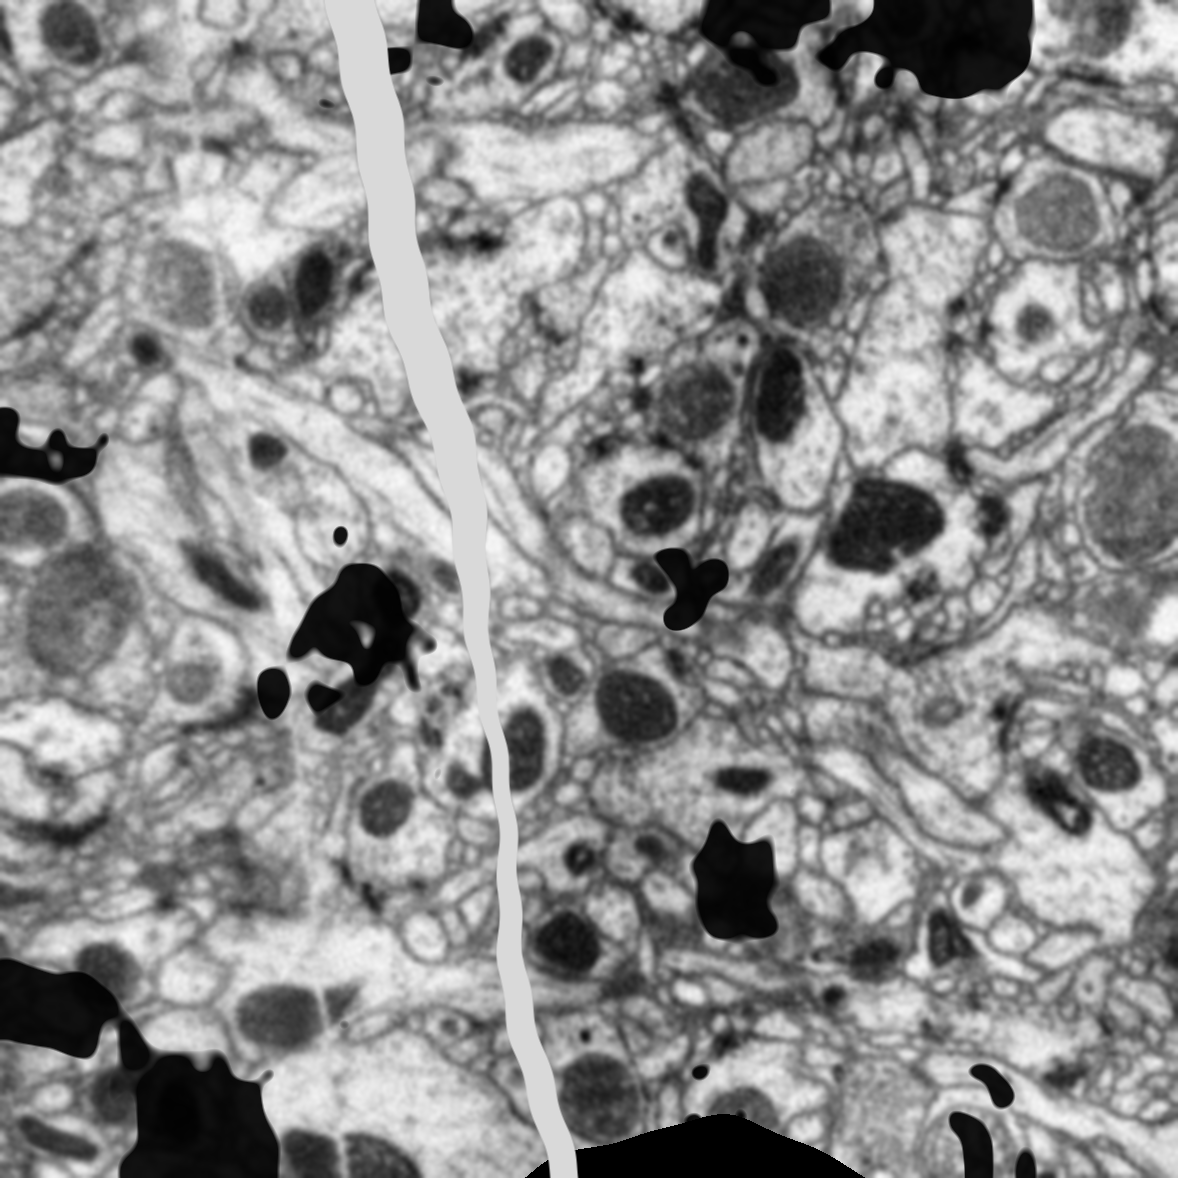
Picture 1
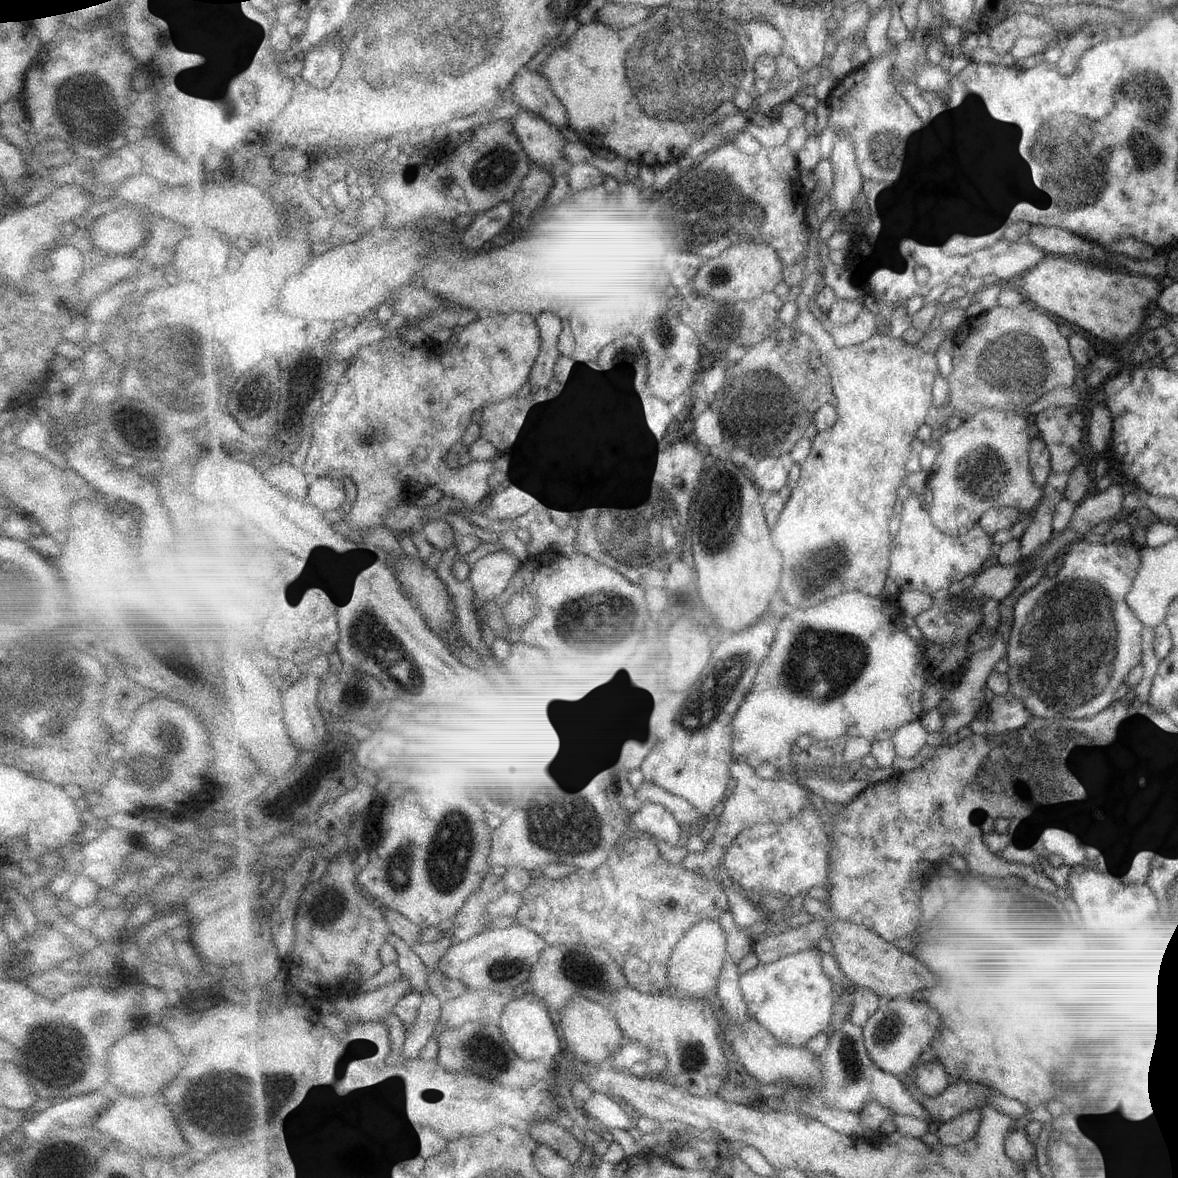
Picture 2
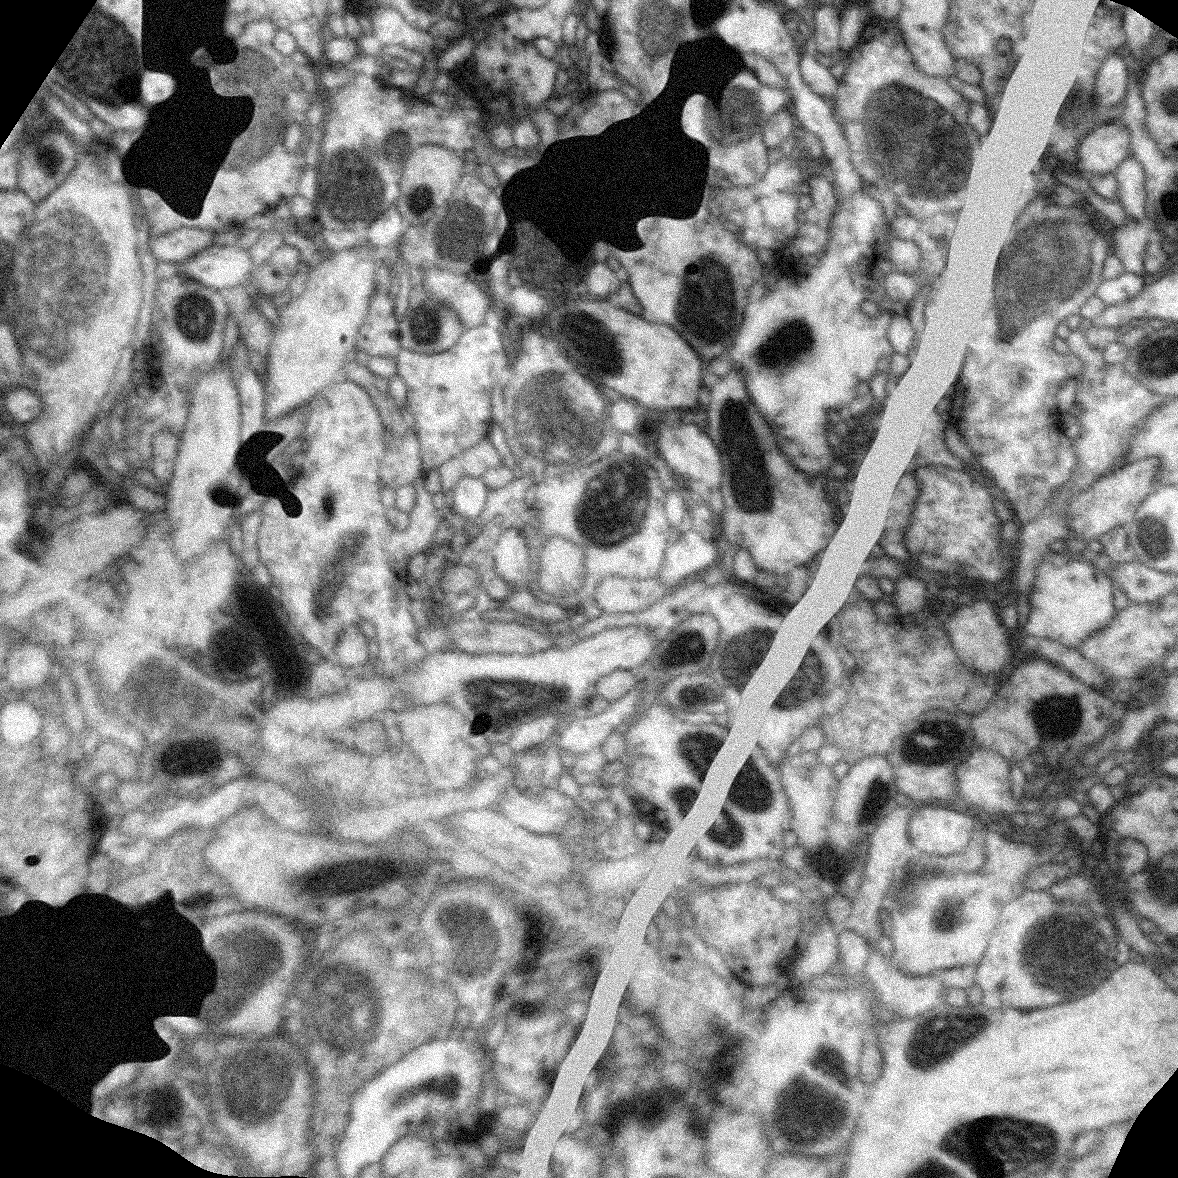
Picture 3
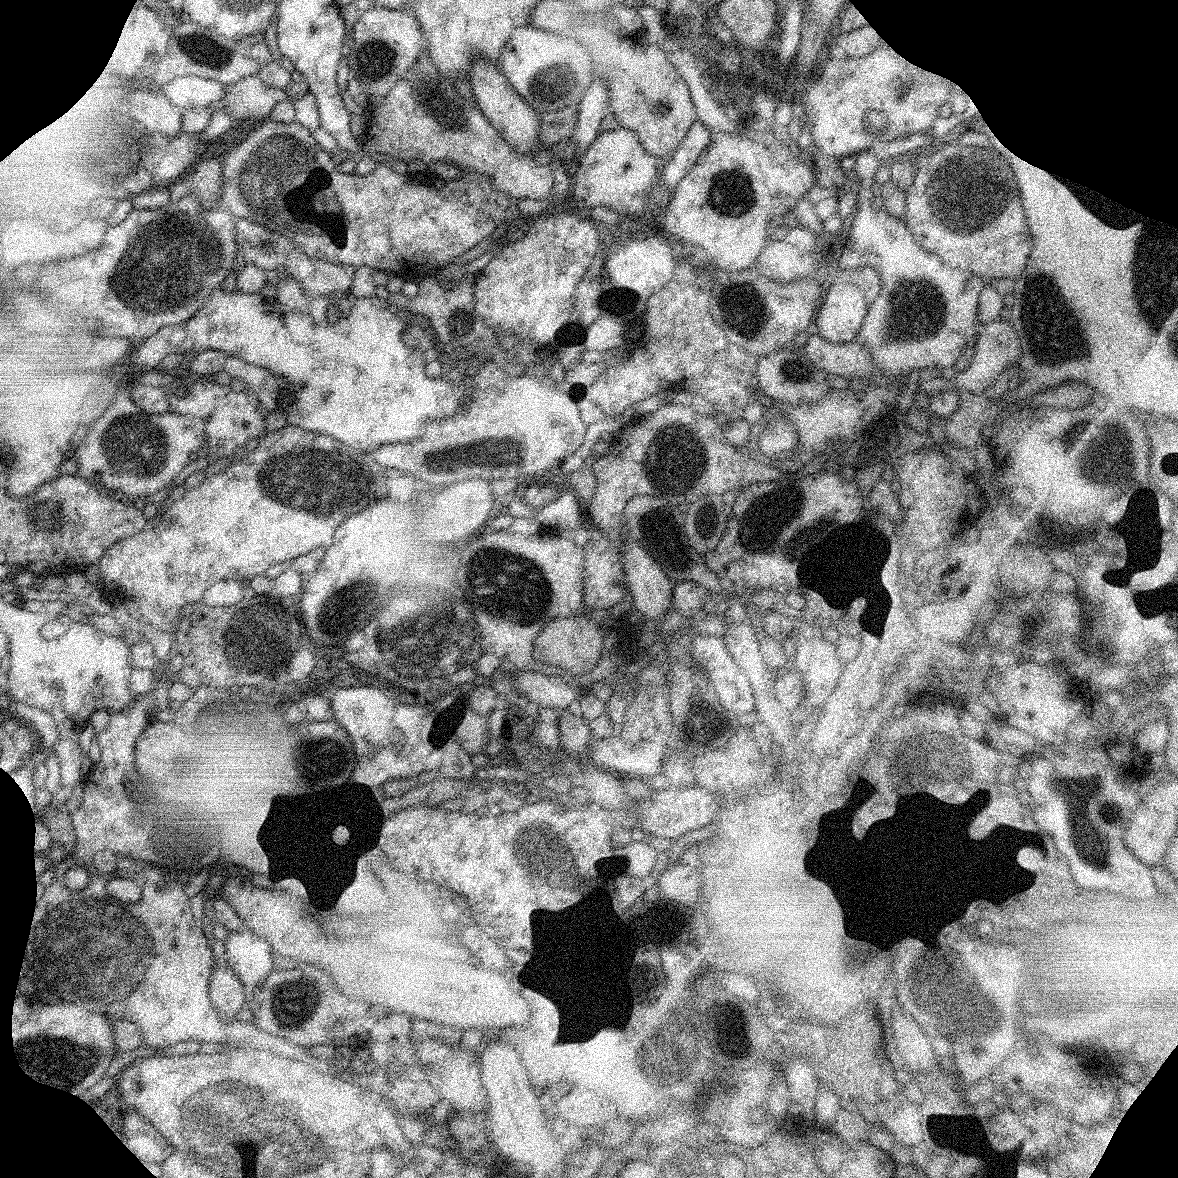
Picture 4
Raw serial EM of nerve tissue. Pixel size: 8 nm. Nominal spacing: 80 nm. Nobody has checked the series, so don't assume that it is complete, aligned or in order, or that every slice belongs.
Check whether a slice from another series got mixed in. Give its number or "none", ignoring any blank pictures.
none

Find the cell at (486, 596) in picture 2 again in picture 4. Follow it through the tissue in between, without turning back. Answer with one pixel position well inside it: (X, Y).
(550, 691)

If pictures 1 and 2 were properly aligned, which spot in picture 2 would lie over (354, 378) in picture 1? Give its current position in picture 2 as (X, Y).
(338, 473)

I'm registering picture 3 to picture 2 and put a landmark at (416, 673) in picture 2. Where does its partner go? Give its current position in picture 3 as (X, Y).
(554, 687)

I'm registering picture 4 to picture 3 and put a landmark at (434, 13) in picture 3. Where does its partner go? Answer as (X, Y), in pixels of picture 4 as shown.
(7, 743)

